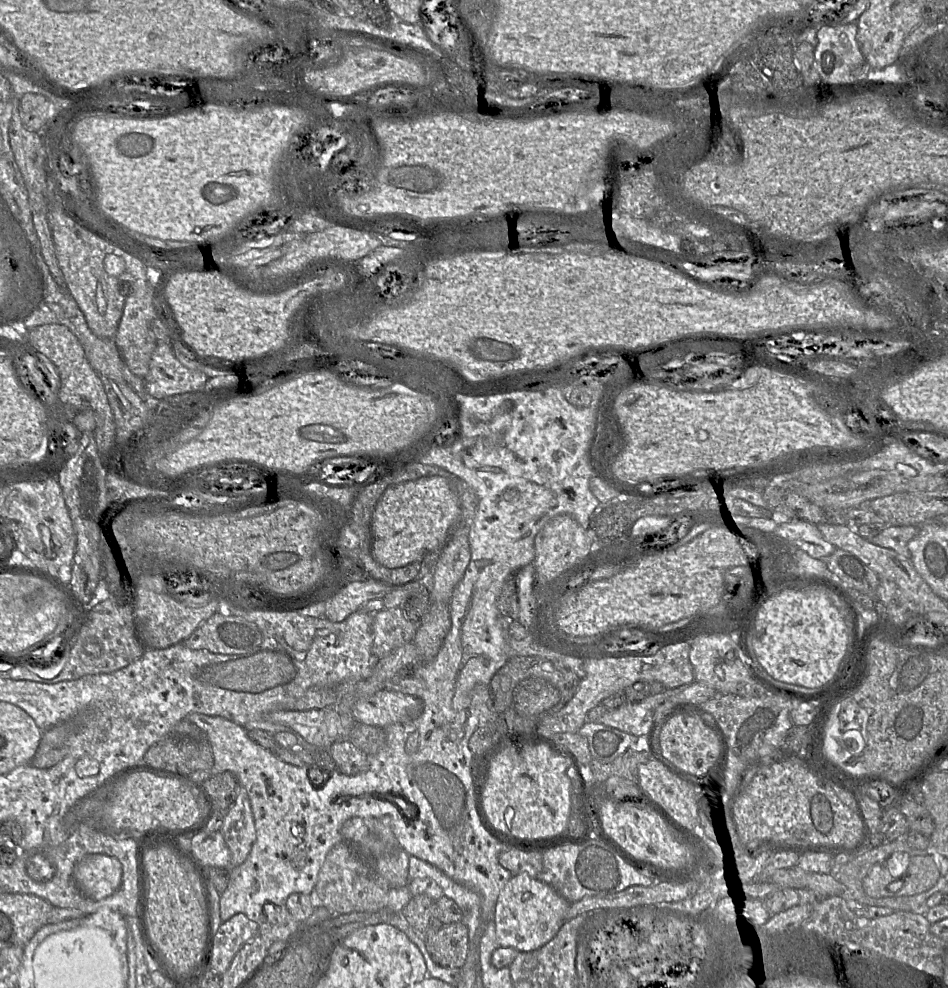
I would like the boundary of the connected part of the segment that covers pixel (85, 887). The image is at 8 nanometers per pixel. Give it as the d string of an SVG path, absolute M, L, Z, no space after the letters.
M90 854L74 867L73 878L81 893L94 901L113 895L122 881L122 865L111 856Z

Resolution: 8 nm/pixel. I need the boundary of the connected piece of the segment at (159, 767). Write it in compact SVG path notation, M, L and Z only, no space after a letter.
M185 718L166 738L147 750L144 761L154 770L180 777L199 789L205 789L203 783L212 776L214 766L213 754L206 735L197 725Z

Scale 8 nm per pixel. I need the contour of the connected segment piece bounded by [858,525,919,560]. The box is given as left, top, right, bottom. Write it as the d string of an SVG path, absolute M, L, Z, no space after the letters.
M860 525L858 535L864 539L895 551L905 559L911 558L908 543L919 532L919 526L886 526L885 529L878 529L868 525Z

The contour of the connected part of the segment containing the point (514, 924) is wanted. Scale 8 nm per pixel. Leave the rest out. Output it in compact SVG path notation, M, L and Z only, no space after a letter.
M527 873L513 875L501 890L495 905L493 922L498 944L519 952L541 948L554 938L567 920L570 903L537 877Z

